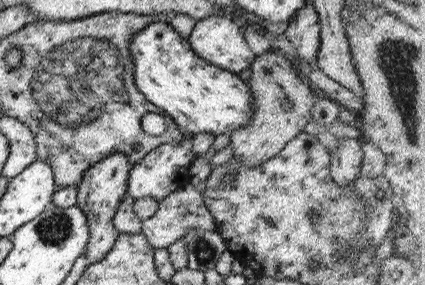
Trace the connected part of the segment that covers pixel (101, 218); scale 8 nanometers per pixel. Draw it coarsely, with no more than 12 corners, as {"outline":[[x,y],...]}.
{"outline":[[112,153],[76,184],[86,215],[88,264],[99,261],[119,232],[112,219],[127,192],[130,162]]}

